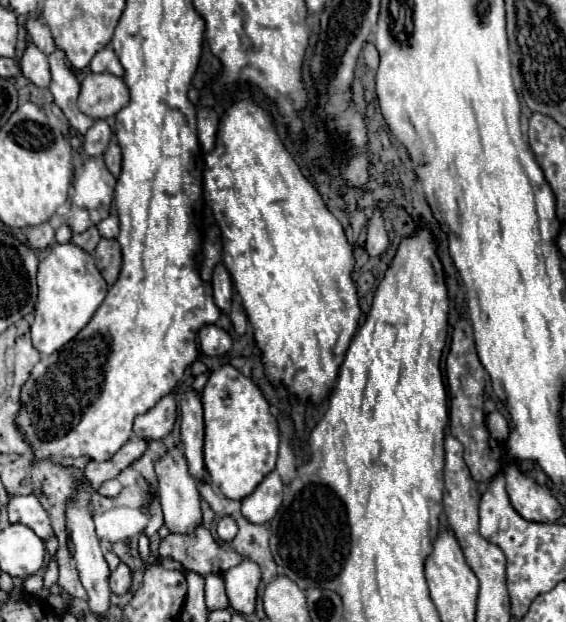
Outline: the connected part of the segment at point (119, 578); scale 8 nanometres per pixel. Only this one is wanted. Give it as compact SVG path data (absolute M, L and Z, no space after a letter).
M119 564L117 570L111 572L111 592L115 594L125 594L131 586L131 578L133 578L133 572L129 570L127 564Z

